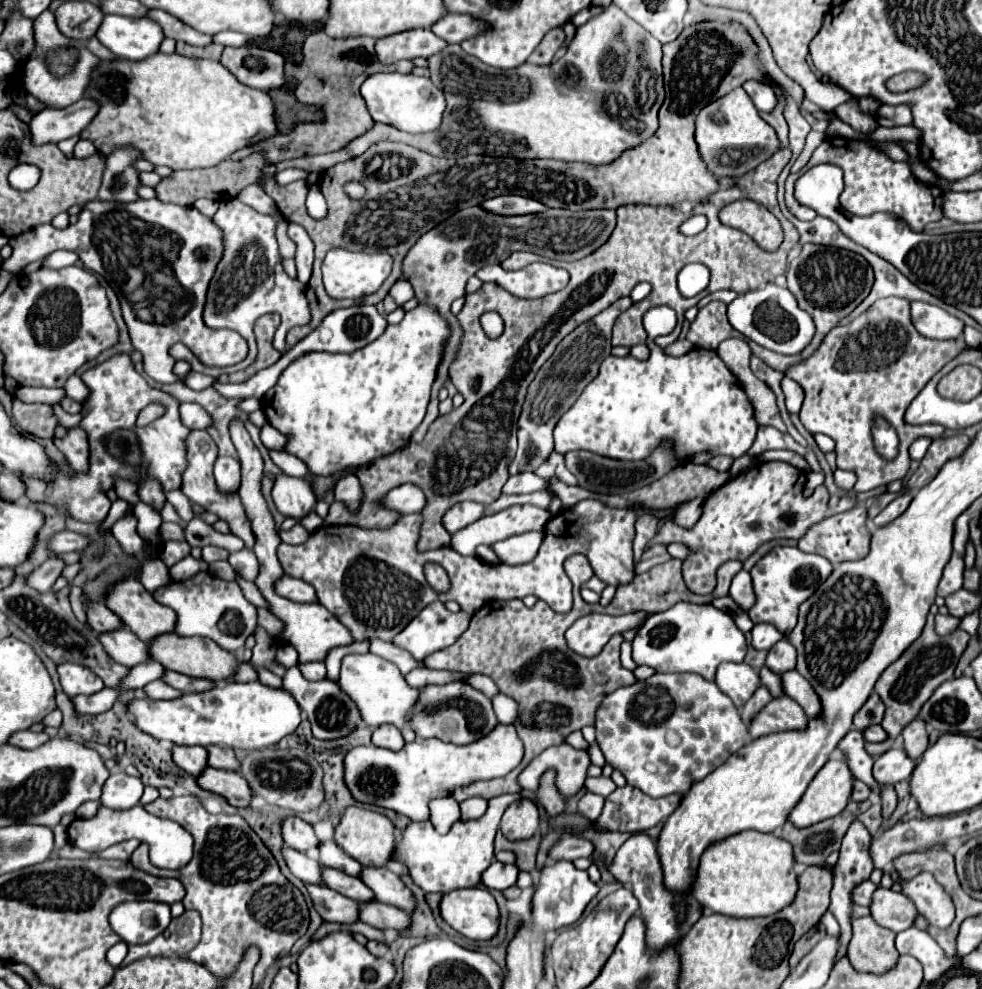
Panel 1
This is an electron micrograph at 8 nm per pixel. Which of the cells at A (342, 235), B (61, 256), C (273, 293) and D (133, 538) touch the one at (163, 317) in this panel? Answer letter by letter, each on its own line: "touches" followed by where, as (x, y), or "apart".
A: touches (172, 203)
B: touches (65, 249)
C: touches (204, 320)
D: apart

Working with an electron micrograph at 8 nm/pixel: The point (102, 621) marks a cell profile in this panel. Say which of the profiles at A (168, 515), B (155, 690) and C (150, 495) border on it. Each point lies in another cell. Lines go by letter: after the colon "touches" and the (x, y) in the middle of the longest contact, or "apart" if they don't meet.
A: apart
B: apart
C: apart

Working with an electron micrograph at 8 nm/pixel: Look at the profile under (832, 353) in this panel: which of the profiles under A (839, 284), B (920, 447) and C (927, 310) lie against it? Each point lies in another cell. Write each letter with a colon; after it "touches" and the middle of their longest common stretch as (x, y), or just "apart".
A: touches (812, 350)
B: touches (912, 442)
C: touches (923, 335)

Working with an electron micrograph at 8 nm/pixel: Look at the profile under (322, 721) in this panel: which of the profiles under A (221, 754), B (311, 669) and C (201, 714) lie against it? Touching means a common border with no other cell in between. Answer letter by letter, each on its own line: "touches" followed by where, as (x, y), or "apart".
A: apart
B: touches (306, 678)
C: touches (292, 697)

